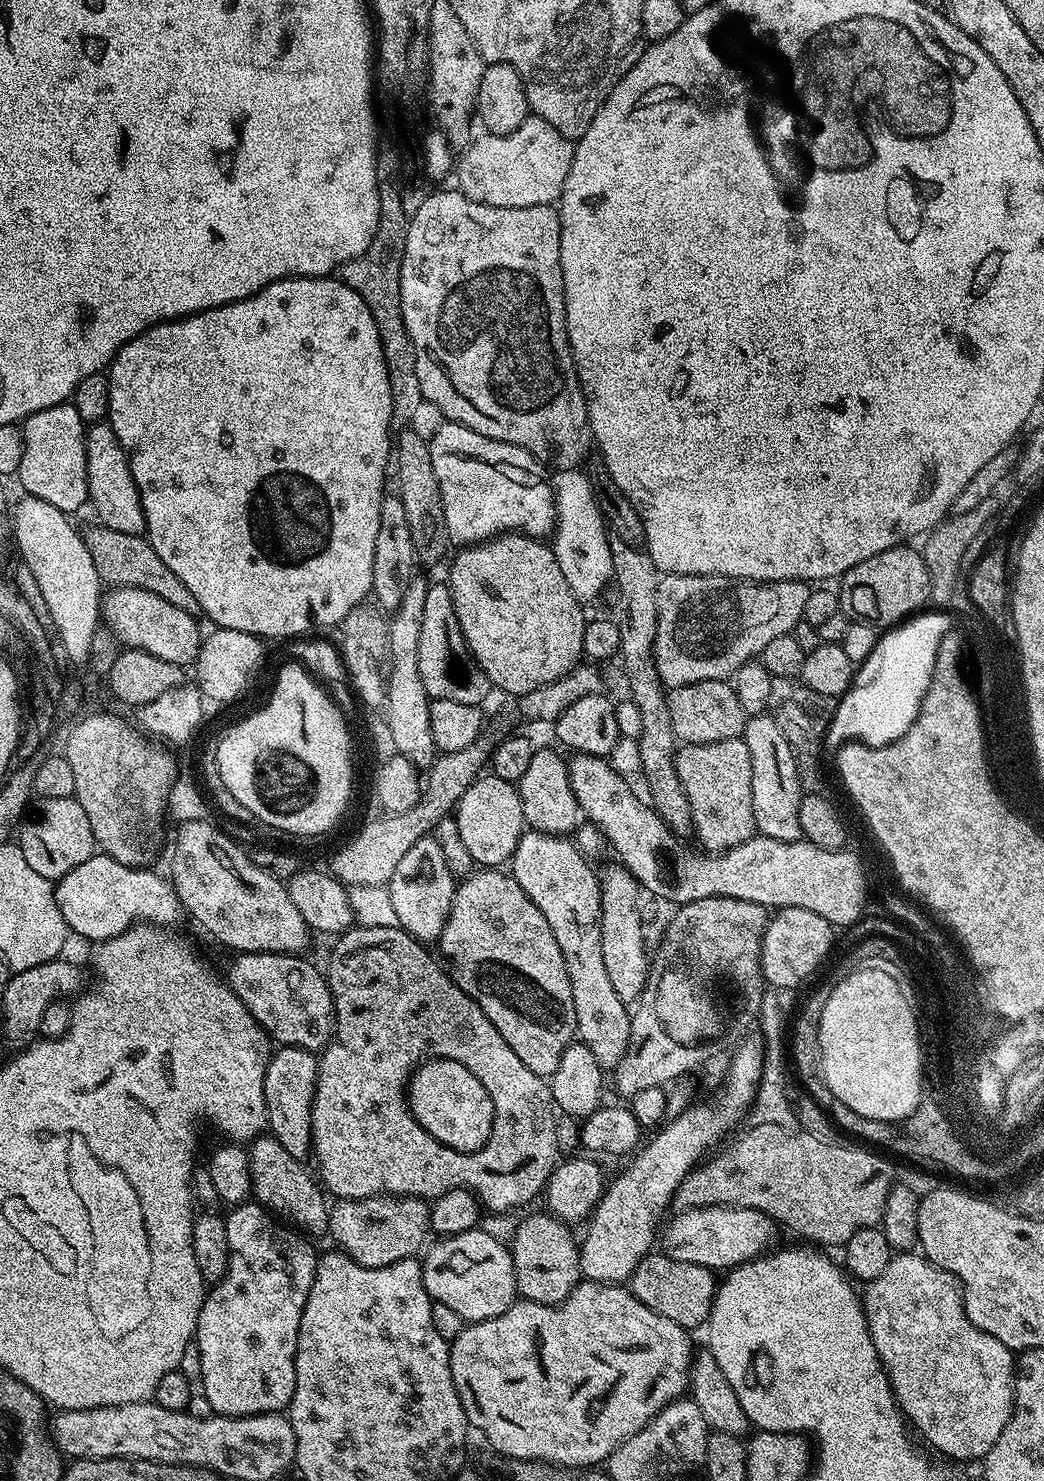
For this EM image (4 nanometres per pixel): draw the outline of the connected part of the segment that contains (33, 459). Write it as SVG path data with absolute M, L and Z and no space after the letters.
M71 402L38 410L22 424L24 430L24 453L18 481L27 495L42 498L58 510L75 514L89 503L88 479L86 478L86 425L78 418L78 410Z

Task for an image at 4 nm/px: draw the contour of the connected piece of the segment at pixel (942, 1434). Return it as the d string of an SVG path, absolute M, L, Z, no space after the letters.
M915 1251L893 1255L890 1266L886 1266L886 1270L882 1270L882 1274L878 1274L878 1278L867 1281L865 1288L868 1289L863 1289L862 1303L868 1329L874 1338L874 1346L878 1350L880 1360L884 1363L884 1369L890 1378L892 1388L896 1392L896 1398L900 1401L900 1407L905 1417L910 1421L911 1427L917 1433L920 1431L924 1435L925 1442L923 1441L923 1443L929 1449L937 1448L941 1452L941 1454L939 1453L941 1457L949 1456L949 1458L944 1457L949 1461L983 1461L989 1450L994 1446L994 1442L998 1442L998 1437L1002 1434L1002 1430L1006 1430L1006 1422L1010 1422L1012 1409L1016 1406L1016 1365L1012 1349L1007 1348L1002 1342L998 1342L998 1338L978 1330L978 1326L974 1326L974 1322L970 1322L970 1318L964 1312L964 1293L956 1277L950 1275L946 1270L934 1266L924 1255L917 1254Z

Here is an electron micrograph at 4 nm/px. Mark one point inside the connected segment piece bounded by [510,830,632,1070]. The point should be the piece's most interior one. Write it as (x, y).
(553, 872)

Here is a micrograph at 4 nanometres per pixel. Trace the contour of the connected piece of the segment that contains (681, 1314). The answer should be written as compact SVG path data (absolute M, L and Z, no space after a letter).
M653 1250L638 1262L630 1281L630 1290L654 1314L678 1322L678 1326L689 1330L703 1325L712 1311L712 1299L716 1297L718 1276L706 1266L694 1266L694 1262L678 1262L665 1256L663 1251Z

